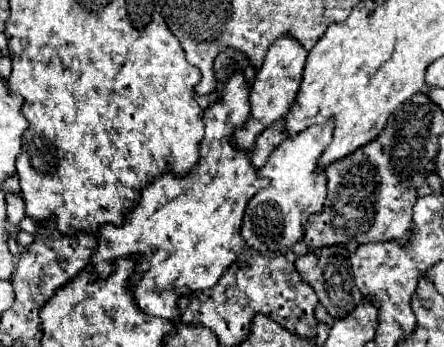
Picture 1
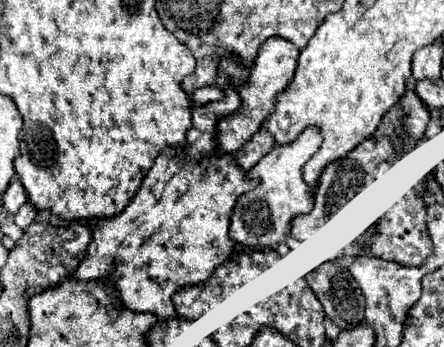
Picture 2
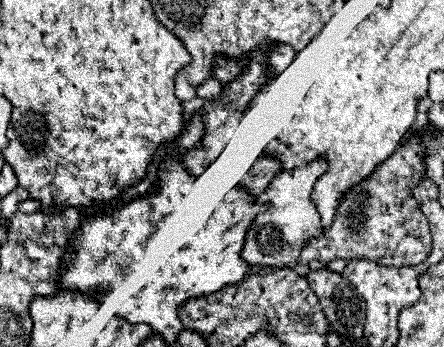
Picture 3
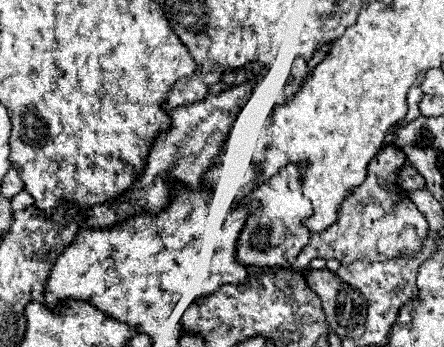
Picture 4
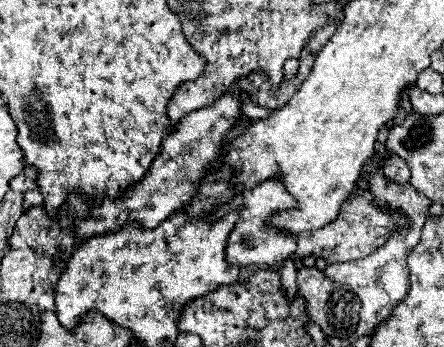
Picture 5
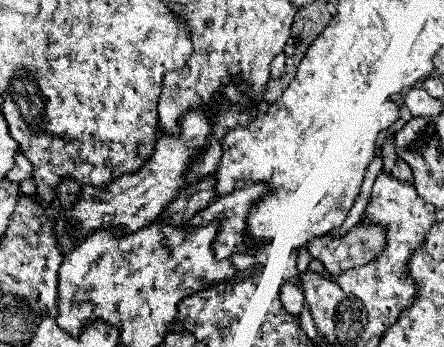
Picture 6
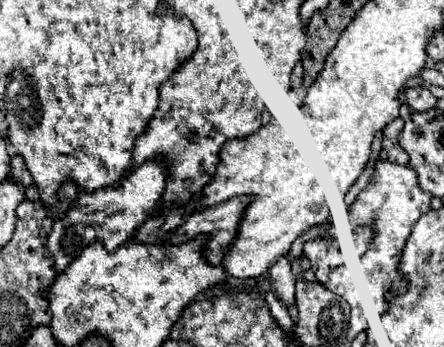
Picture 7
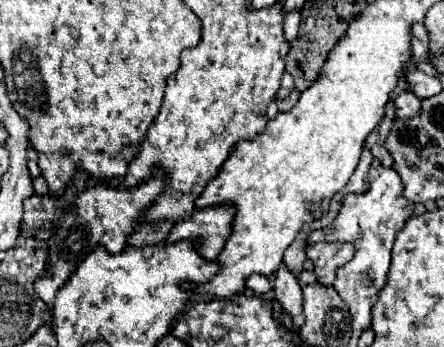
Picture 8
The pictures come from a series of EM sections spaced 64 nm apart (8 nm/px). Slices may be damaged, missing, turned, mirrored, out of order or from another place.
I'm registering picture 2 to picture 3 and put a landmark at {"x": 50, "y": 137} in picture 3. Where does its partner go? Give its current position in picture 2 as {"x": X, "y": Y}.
{"x": 60, "y": 146}

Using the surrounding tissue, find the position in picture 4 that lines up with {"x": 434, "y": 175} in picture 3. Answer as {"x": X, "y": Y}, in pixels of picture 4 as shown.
{"x": 427, "y": 166}

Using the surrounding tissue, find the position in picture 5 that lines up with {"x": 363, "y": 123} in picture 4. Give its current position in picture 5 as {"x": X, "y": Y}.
{"x": 359, "y": 121}

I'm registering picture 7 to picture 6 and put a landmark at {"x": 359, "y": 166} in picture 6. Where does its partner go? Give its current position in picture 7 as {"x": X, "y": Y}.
{"x": 361, "y": 157}

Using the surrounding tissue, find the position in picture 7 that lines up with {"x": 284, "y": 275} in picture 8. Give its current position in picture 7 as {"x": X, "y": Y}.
{"x": 280, "y": 277}

